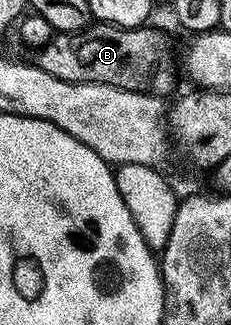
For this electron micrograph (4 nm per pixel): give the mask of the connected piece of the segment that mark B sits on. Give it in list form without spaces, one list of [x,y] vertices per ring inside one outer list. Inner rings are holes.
[[[92,23],[76,33],[53,32],[45,45],[39,46],[40,53],[34,64],[56,79],[72,84],[109,84],[110,87],[143,90],[150,94],[167,95],[176,85],[176,73],[172,70],[172,57],[168,54],[168,41],[153,27],[123,29],[117,25]]]

